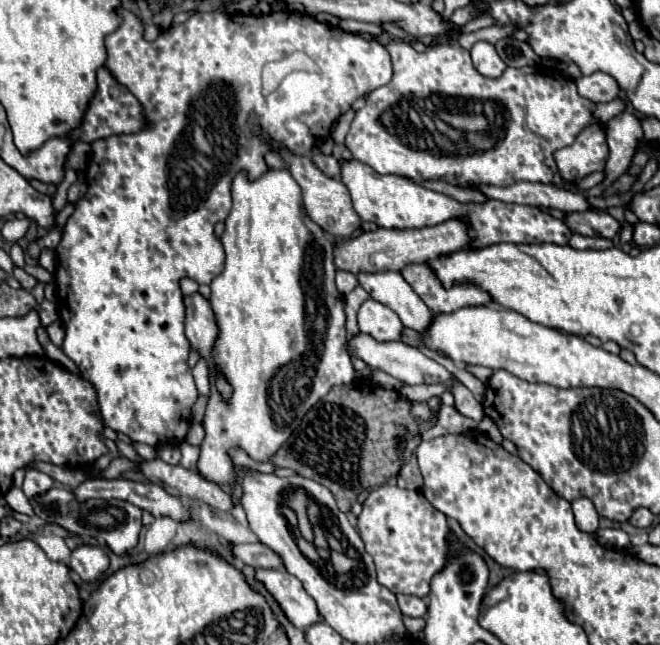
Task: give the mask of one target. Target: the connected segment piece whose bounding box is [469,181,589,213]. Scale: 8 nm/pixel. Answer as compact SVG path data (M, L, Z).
M523 181L523 183L513 183L511 187L469 187L469 189L481 191L485 197L499 199L503 203L549 207L549 209L561 209L565 213L589 209L589 203L585 201L583 193L573 193L567 189L559 189L555 185Z

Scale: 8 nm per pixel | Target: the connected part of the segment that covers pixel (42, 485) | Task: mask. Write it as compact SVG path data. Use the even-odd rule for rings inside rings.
M27 467L27 469L25 469L23 493L25 493L27 497L33 497L33 495L39 495L39 493L45 493L45 491L51 489L53 485L55 485L55 481L53 481L49 475L45 475L45 473L41 473L41 471L33 469L33 467Z

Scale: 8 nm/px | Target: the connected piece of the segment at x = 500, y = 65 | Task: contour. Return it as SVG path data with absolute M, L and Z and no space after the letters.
M477 41L473 47L471 47L471 59L473 59L473 65L475 69L485 75L485 77L499 77L503 71L505 71L505 63L501 61L501 57L497 55L495 47L487 41Z

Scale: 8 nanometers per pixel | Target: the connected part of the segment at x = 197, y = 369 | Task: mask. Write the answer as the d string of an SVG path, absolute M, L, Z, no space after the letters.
M203 357L193 367L193 377L195 377L199 393L201 395L209 395L209 371L207 371L207 361Z

